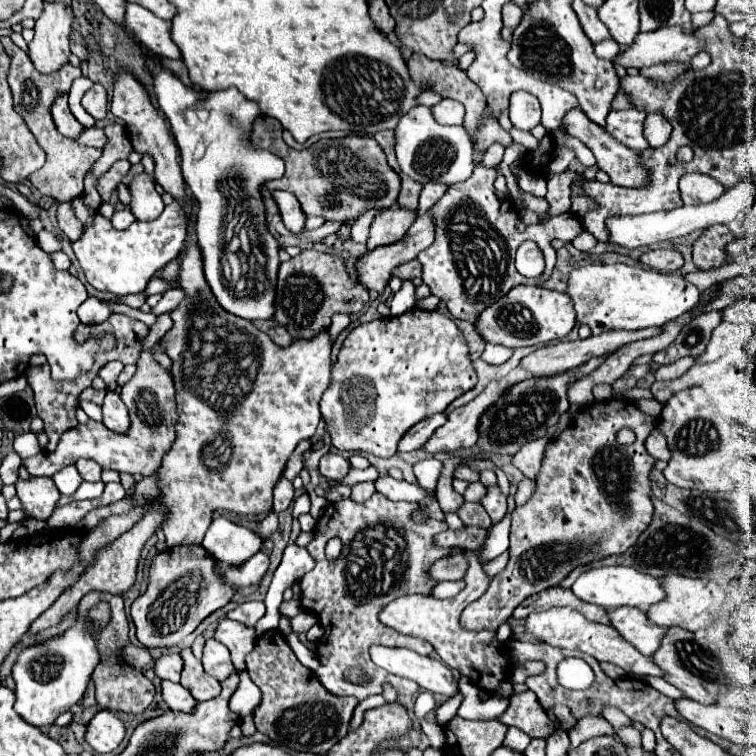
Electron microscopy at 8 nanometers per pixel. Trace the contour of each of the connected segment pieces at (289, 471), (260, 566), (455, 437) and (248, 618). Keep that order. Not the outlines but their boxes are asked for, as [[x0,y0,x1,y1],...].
[[283,441,311,481],[215,551,269,589],[421,369,533,453],[227,601,265,627]]

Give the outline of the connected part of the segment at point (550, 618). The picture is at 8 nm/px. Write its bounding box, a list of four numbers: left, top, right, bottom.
[523,607,661,677]

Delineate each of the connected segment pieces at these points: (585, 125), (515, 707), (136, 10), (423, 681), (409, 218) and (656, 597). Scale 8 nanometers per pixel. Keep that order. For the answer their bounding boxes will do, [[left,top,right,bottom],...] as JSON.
[[563,107,647,187],[499,691,555,739],[125,3,181,59],[369,645,457,697],[367,207,417,249],[571,565,663,609]]

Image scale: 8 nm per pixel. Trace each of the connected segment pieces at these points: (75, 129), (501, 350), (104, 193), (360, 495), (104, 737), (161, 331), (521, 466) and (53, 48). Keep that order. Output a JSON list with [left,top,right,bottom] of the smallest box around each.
[[51,93,83,139],[481,345,513,365],[97,163,131,201],[351,481,375,499],[85,711,125,753],[143,313,171,349],[511,437,549,479],[29,3,73,75]]

